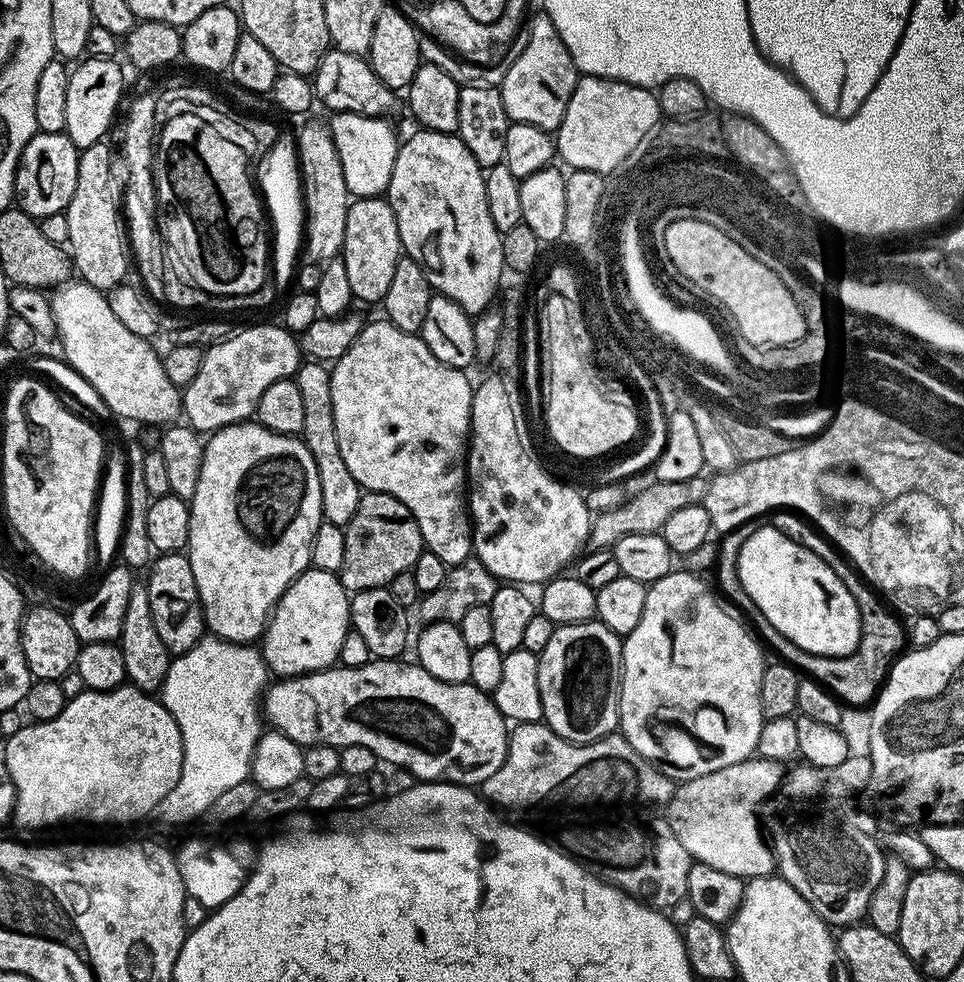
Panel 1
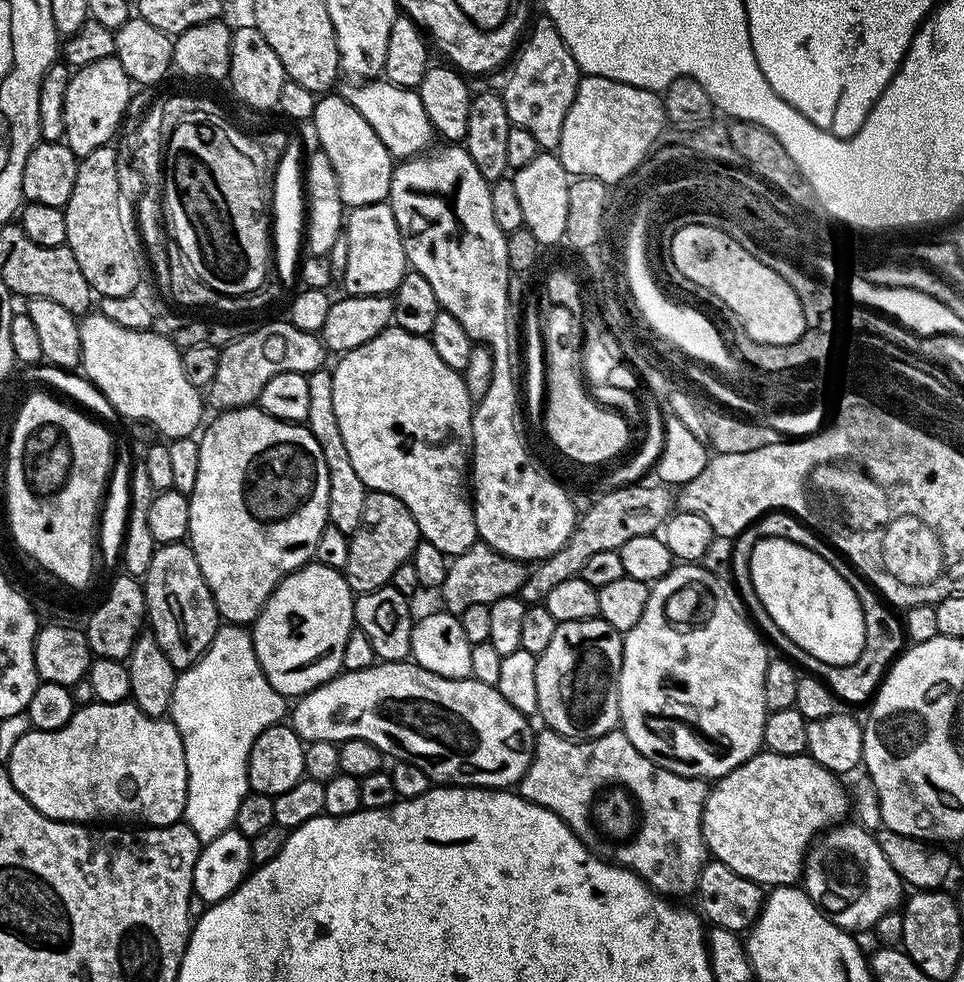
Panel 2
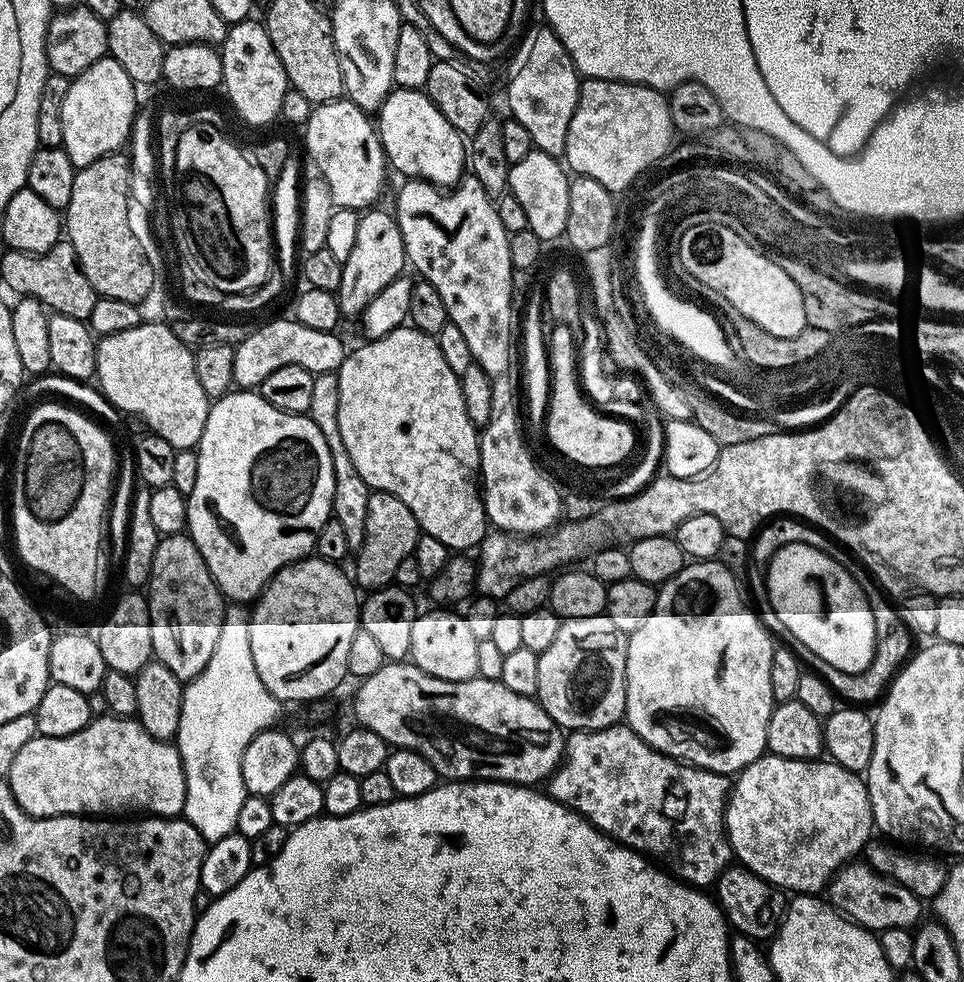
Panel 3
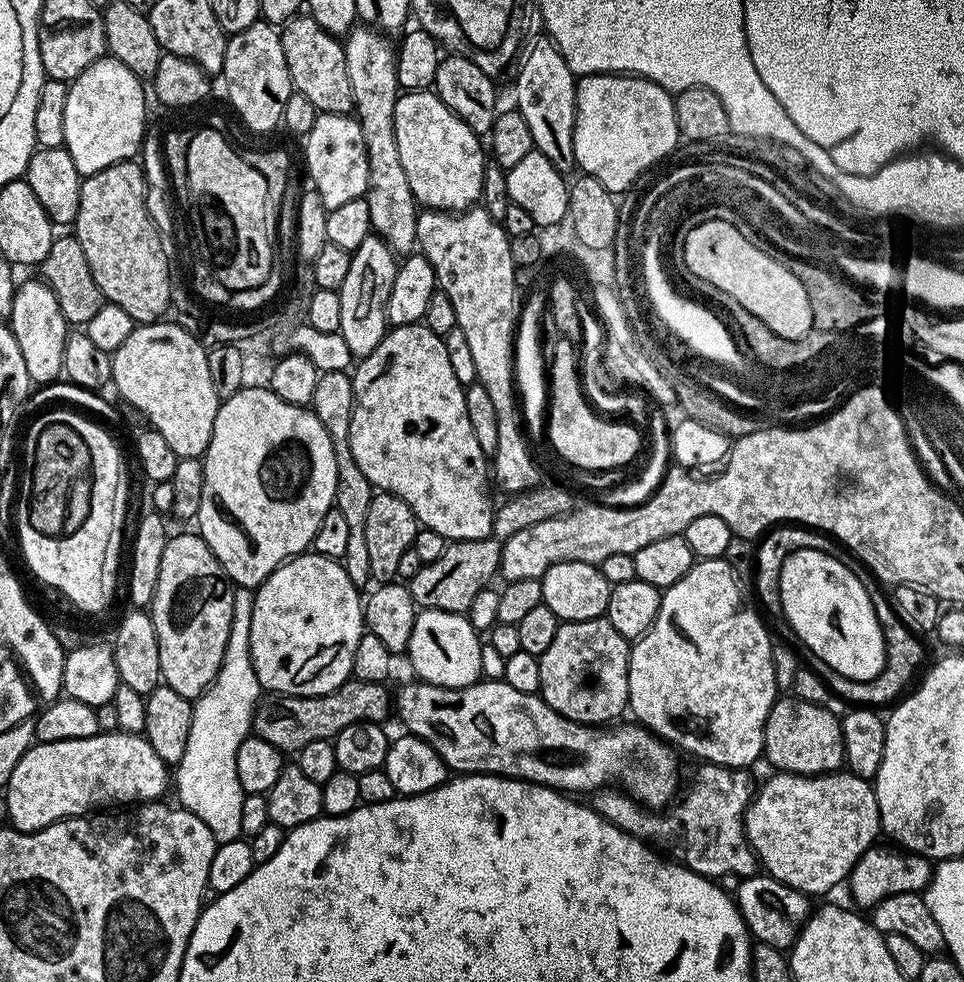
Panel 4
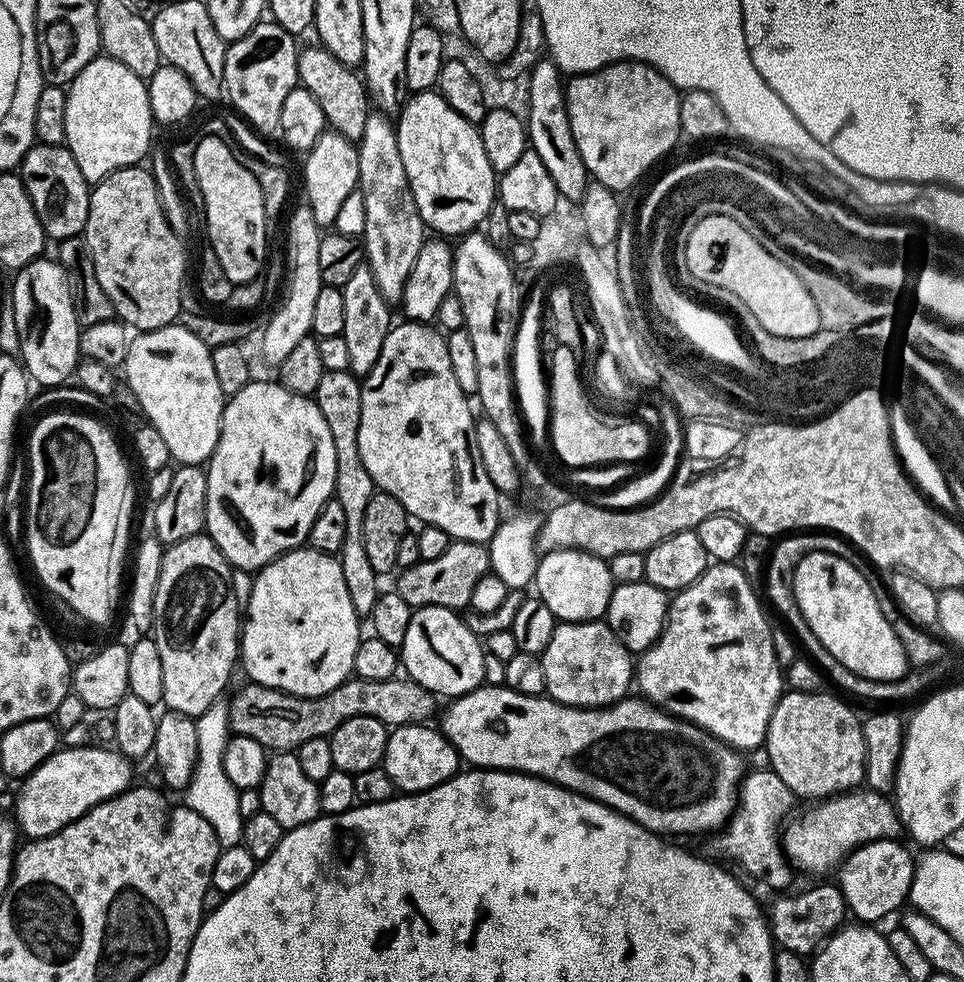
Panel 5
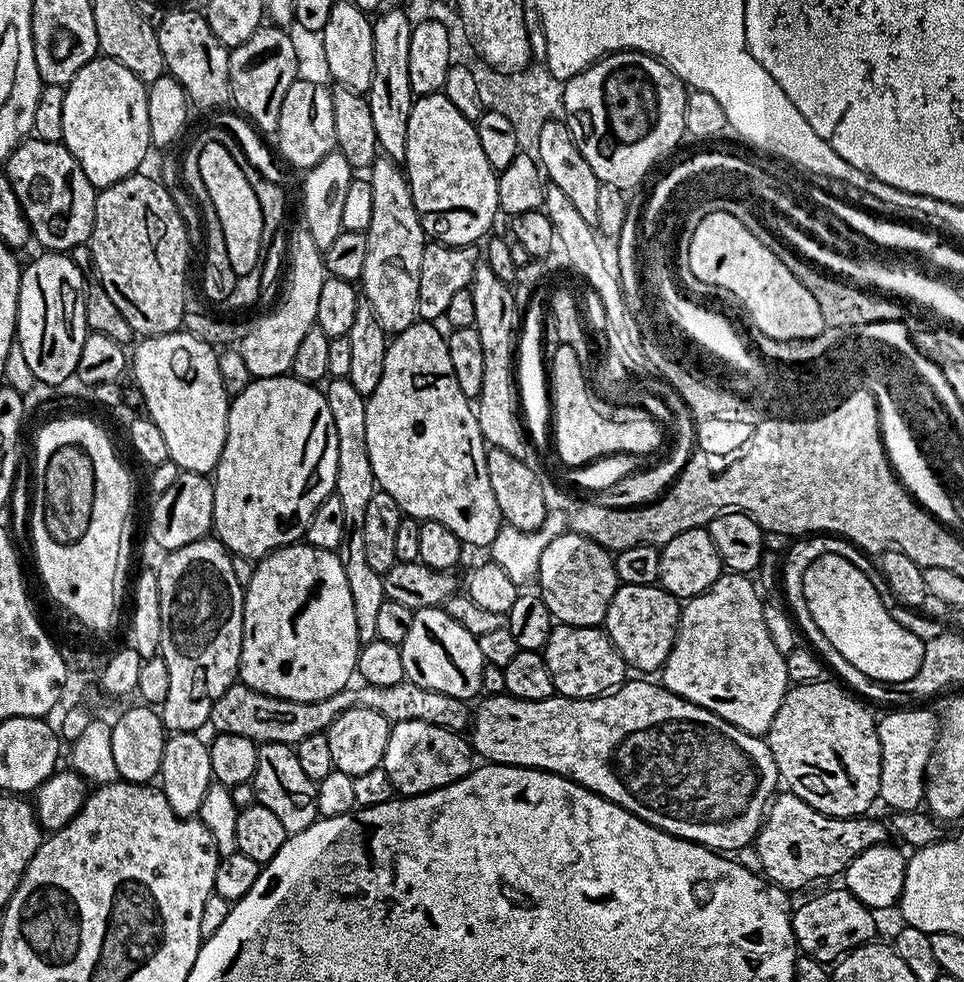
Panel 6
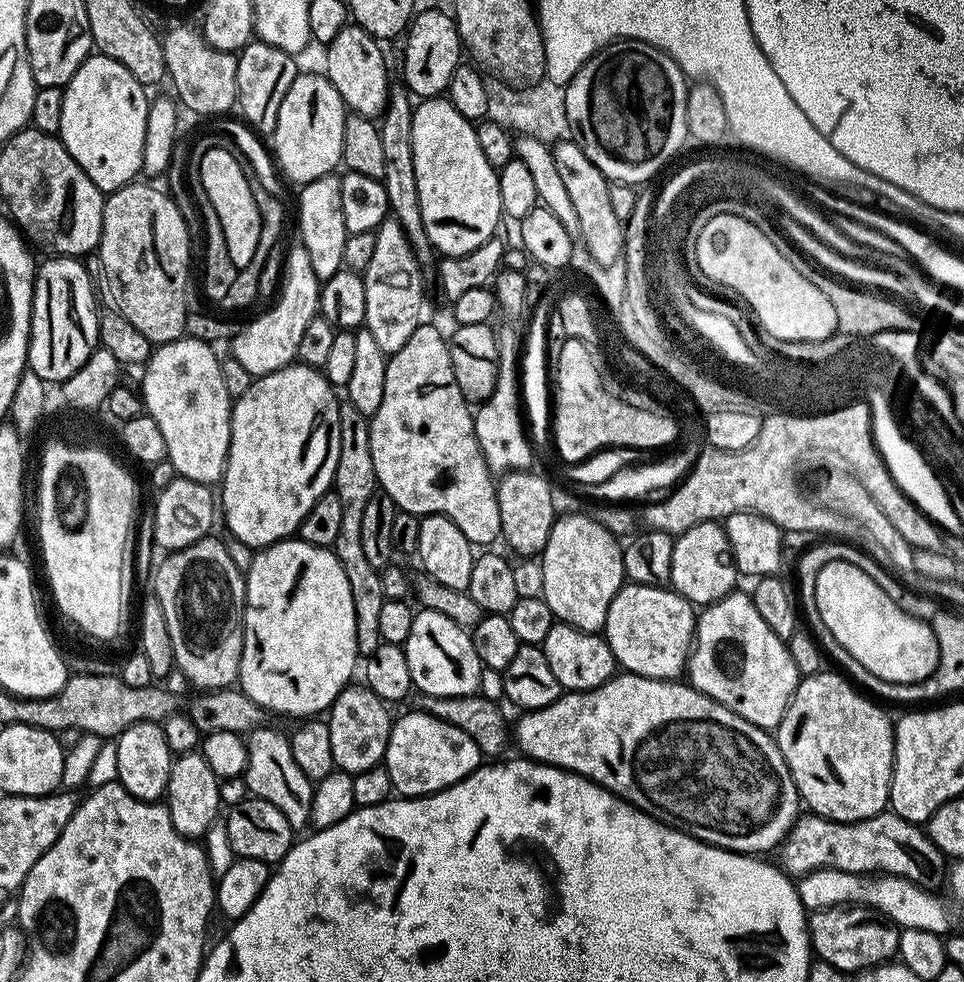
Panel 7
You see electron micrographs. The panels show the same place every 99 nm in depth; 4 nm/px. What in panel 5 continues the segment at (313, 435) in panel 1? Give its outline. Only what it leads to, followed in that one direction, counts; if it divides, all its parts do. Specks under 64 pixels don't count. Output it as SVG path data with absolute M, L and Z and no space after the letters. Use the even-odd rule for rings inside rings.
M347 368L325 370L318 382L314 399L318 410L322 410L322 418L326 418L326 426L330 426L330 438L334 438L334 499L342 505L342 510L346 514L346 542L338 553L342 578L346 578L346 591L350 594L350 602L354 605L356 615L368 618L374 610L374 602L378 602L382 585L381 577L374 570L374 566L370 566L366 546L362 546L362 517L366 514L366 506L370 503L374 485L370 478L370 470L362 466L362 454L358 454L358 422L362 422L361 383L361 377L349 372Z

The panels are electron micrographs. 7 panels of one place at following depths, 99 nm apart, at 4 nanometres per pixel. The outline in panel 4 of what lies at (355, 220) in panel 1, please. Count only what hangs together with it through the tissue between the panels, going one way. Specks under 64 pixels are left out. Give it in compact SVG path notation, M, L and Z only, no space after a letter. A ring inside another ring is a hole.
M375 234L366 238L362 246L352 253L350 270L346 273L340 287L340 333L346 338L346 346L350 346L350 354L354 358L363 358L378 350L378 342L382 342L390 325L386 306L390 302L390 290L394 286L394 278L398 267L397 253L391 252L381 236Z

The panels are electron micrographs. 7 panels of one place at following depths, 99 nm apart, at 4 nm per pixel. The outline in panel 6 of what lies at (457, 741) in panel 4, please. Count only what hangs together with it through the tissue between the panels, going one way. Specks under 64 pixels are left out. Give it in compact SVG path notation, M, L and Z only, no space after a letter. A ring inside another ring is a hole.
M636 678L640 680L625 679L619 688L603 695L594 696L590 700L575 700L569 696L554 694L545 700L519 700L517 696L501 694L499 696L485 695L479 701L480 709L475 709L474 719L470 725L470 744L477 757L485 756L485 761L494 764L512 764L515 768L540 768L543 772L553 772L559 776L567 776L589 788L591 792L598 793L602 798L622 806L627 812L632 812L646 823L653 824L672 836L680 836L684 840L692 840L696 844L702 844L705 848L713 850L728 850L724 848L744 848L755 841L760 833L760 827L764 825L766 809L770 801L777 795L778 785L781 783L780 771L774 762L774 754L770 754L770 746L767 739L750 734L706 710L689 700L683 700L678 694L674 694L663 683L651 684L651 679Z

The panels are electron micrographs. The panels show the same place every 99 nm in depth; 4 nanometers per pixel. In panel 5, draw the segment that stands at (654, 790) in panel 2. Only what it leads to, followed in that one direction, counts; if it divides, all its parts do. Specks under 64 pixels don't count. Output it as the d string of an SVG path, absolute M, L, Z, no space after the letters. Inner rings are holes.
M763 766L757 772L743 777L738 793L738 803L726 824L728 830L728 852L753 876L768 888L788 888L792 884L794 869L786 859L781 841L778 839L776 823L792 808L792 791L778 778L771 767Z

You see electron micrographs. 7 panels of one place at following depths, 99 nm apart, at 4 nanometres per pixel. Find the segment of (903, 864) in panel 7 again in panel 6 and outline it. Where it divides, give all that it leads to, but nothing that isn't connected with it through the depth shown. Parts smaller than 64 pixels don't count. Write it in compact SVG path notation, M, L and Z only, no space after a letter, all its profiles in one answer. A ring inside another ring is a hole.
M781 791L771 801L764 825L760 827L760 833L754 841L756 856L760 859L759 871L776 887L783 888L789 894L795 894L799 888L815 880L839 877L856 855L889 839L889 829L885 825L884 829L870 817L868 814L851 818L827 816L814 810L814 806L802 802L802 798L793 792Z

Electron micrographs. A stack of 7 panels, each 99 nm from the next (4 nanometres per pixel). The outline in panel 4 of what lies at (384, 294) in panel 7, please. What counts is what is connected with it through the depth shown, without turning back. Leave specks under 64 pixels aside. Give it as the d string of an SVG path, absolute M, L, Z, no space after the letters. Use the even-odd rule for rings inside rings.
M356 26L348 33L343 46L346 70L350 70L350 86L354 86L354 116L360 121L370 166L366 199L370 206L372 231L388 243L391 252L408 254L417 247L418 205L410 190L410 182L406 182L402 158L398 158L398 142L394 138L394 106L398 95L396 61L393 49L388 49L388 44L383 39L387 40L375 27Z

